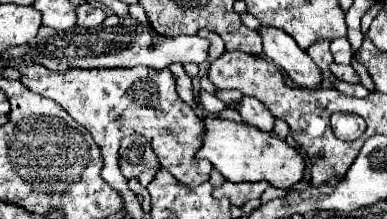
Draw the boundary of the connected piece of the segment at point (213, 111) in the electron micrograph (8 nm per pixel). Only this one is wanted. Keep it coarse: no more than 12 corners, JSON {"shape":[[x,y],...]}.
{"shape":[[201,92],[203,108],[217,116],[227,106],[213,94]]}

